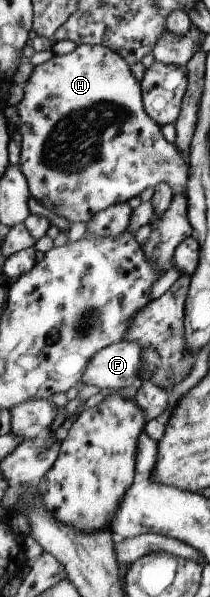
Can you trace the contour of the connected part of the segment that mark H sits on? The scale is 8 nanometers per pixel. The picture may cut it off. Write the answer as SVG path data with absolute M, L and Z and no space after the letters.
M77 45L75 49L68 54L58 55L53 53L48 61L33 66L31 74L25 81L21 100L17 103L18 109L18 128L20 132L20 151L17 166L27 183L29 196L38 201L42 207L45 207L57 217L64 217L69 224L77 222L86 222L95 213L106 209L109 205L120 202L127 202L128 199L138 195L146 187L154 187L158 183L166 183L168 187L180 185L184 187L185 181L188 181L188 163L184 157L178 153L178 149L173 143L166 142L160 133L160 126L152 121L144 111L142 105L139 81L136 80L129 65L111 49L106 49L102 45Z

